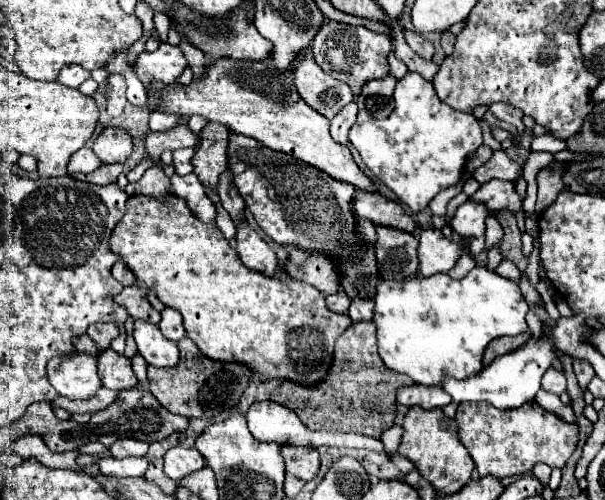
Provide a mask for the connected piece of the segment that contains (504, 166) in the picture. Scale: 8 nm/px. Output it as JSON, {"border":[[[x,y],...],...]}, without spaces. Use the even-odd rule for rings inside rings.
{"border":[[[494,151],[490,161],[474,171],[474,179],[478,183],[486,183],[490,179],[518,181],[518,177],[522,177],[522,167],[516,161],[512,161],[504,151]]]}

